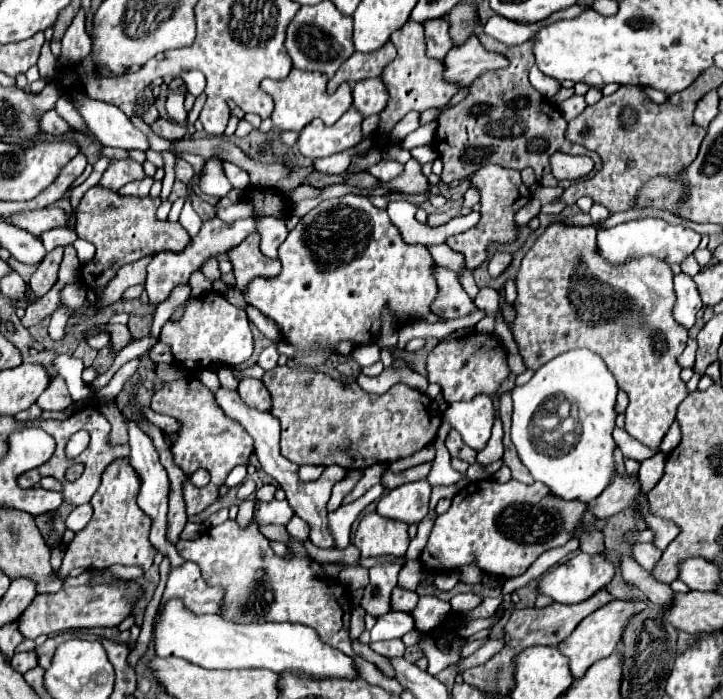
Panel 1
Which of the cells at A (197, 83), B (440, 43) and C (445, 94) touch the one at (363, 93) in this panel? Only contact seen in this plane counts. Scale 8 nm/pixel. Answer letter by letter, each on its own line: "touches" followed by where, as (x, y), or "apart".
A: apart
B: apart
C: touches (387, 91)

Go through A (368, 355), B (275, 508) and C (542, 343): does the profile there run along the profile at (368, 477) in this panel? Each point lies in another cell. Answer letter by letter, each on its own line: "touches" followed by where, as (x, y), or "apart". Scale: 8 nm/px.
A: apart
B: apart
C: apart

